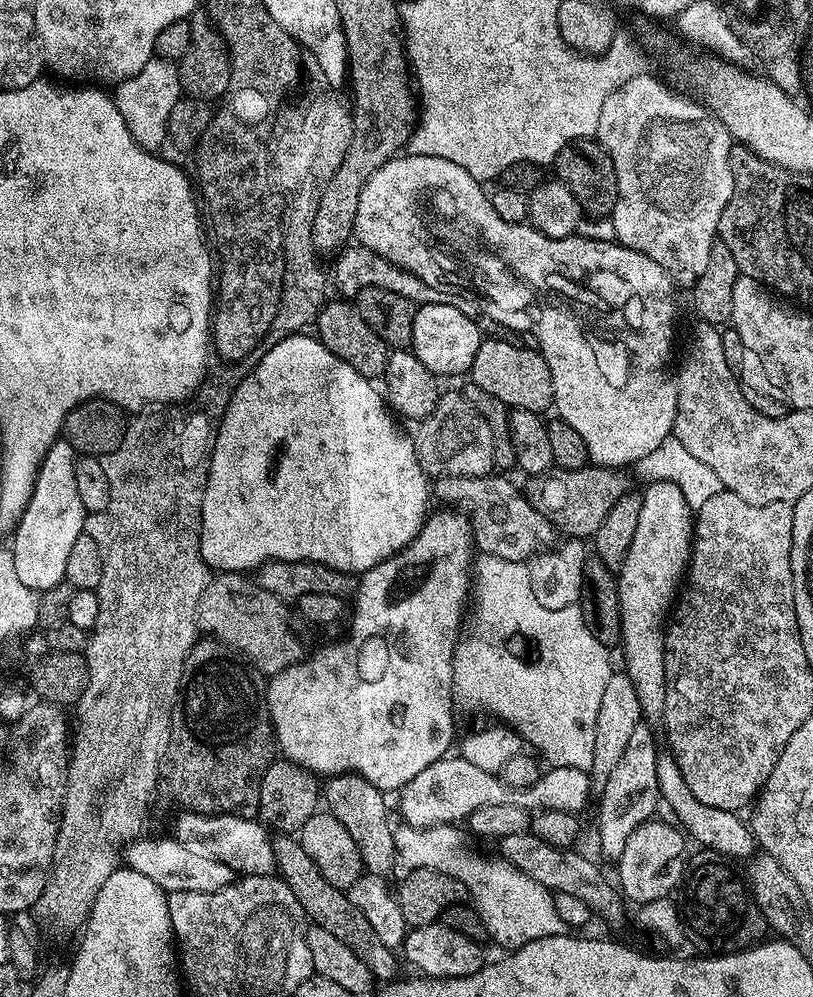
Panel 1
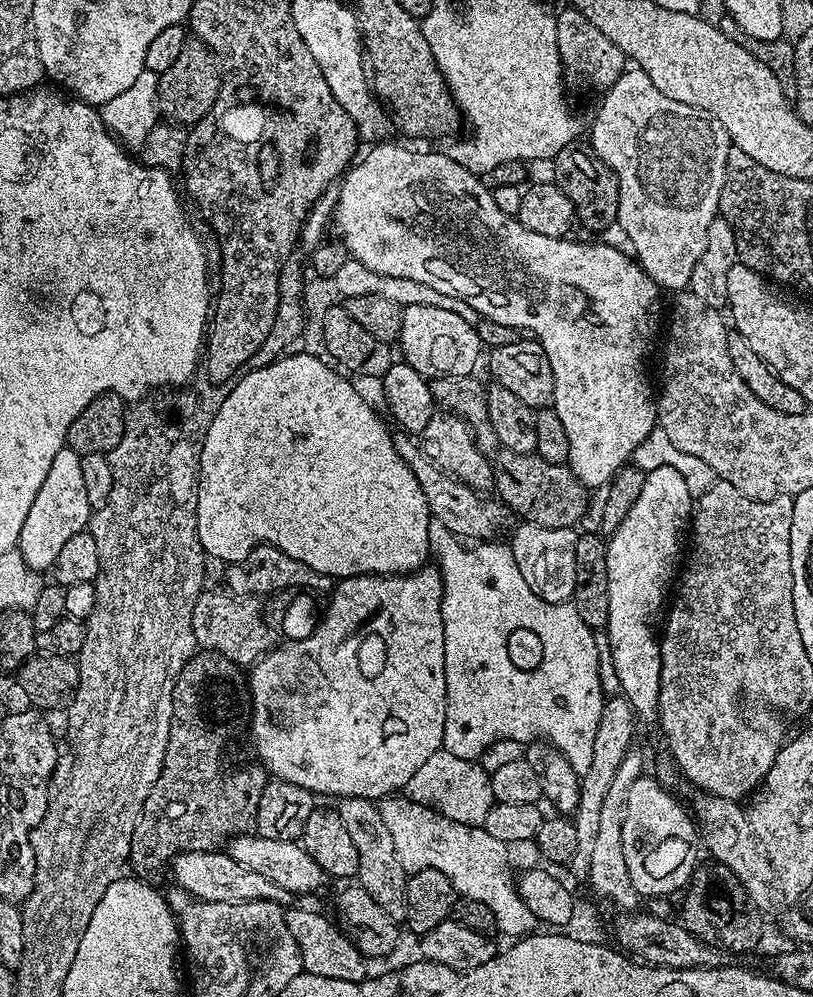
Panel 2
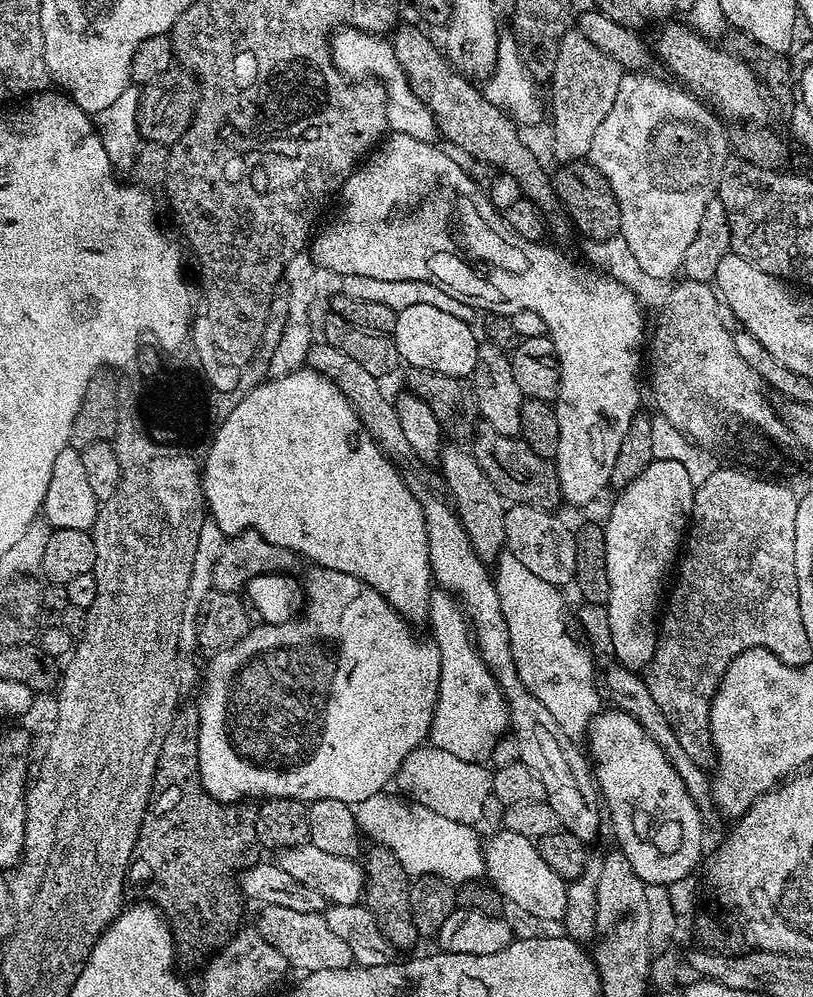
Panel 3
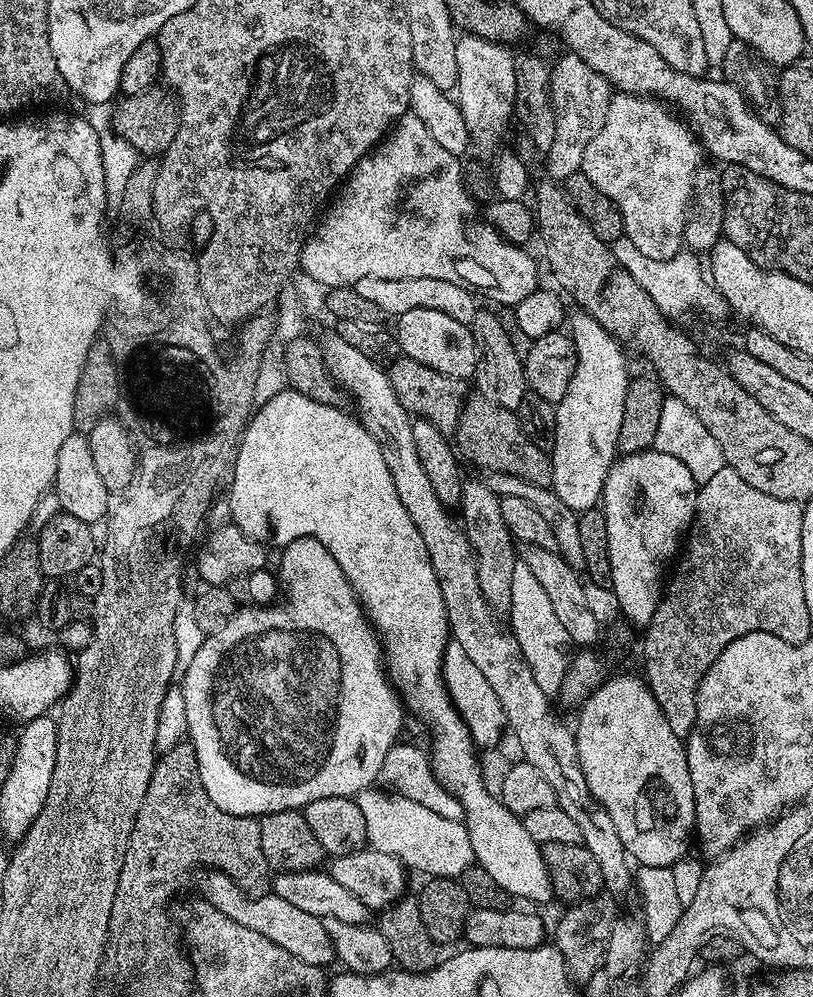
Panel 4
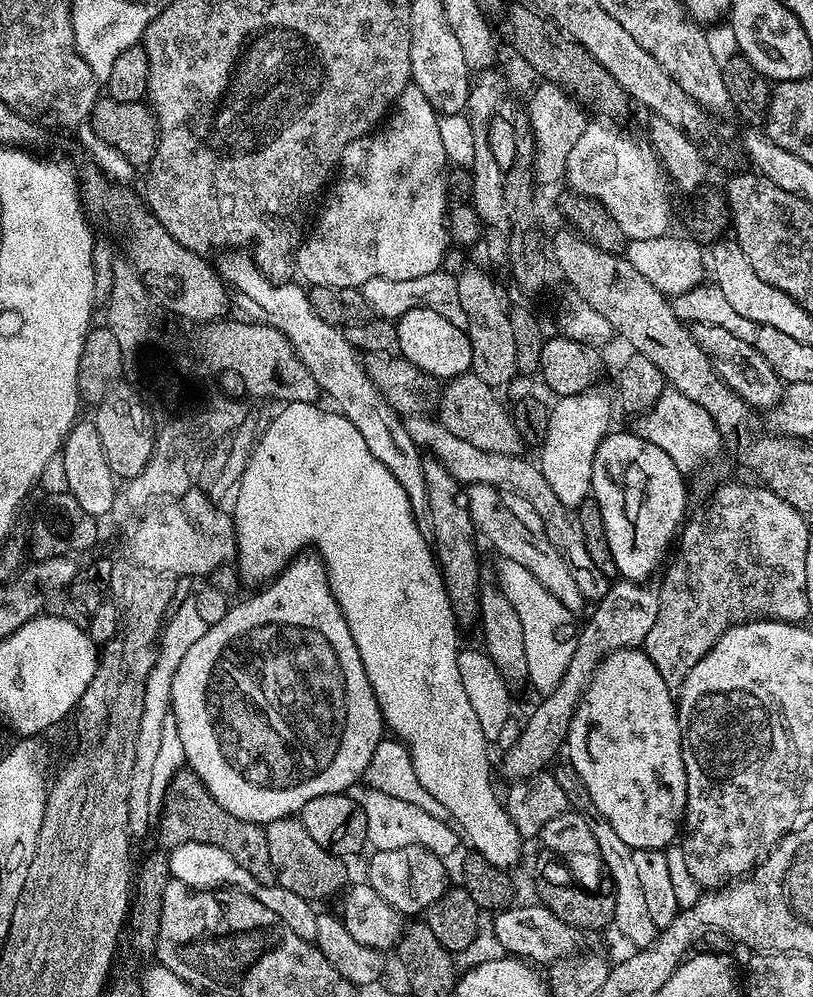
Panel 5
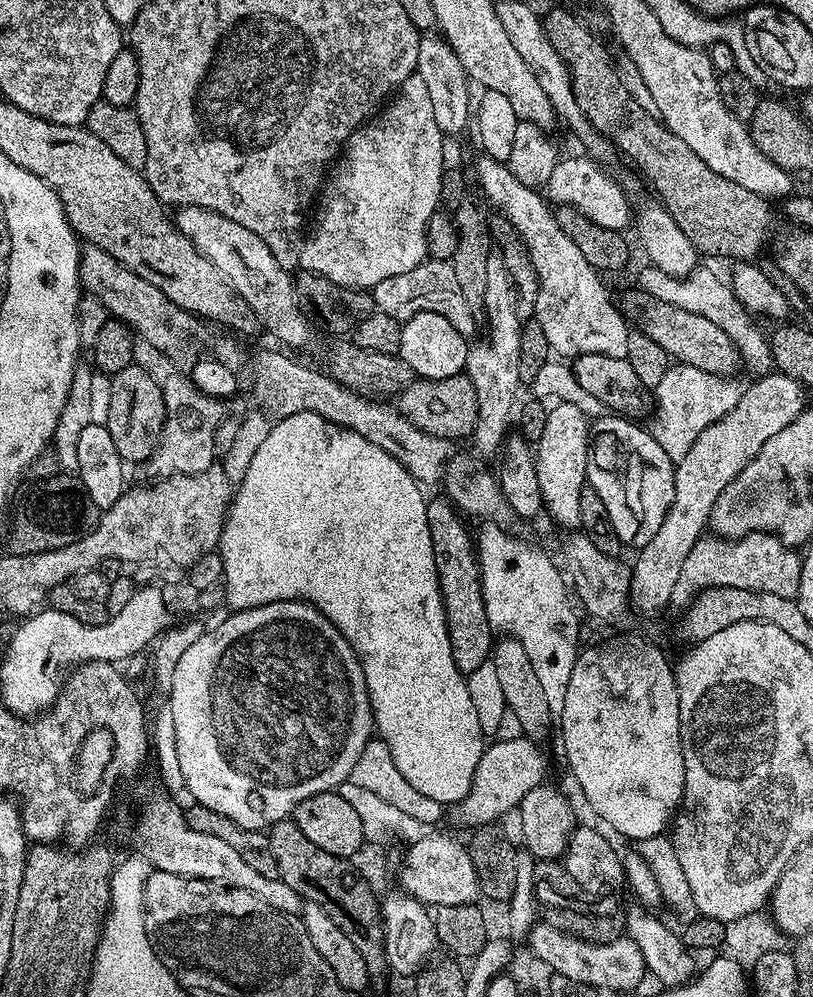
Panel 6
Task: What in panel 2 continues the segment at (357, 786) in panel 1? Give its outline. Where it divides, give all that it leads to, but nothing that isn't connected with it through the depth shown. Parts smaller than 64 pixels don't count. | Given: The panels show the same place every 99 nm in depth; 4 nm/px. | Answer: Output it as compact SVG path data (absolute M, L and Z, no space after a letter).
M345 796L339 801L338 811L342 822L346 822L346 830L350 830L350 839L354 841L354 847L358 850L358 870L355 874L355 879L358 881L359 887L366 890L366 894L370 894L370 898L374 898L374 902L378 902L378 906L382 906L382 910L387 916L400 918L408 911L408 903L406 902L406 886L408 885L409 873L405 872L402 862L398 862L398 850L394 850L394 838L390 838L390 830L386 830L386 822L382 822L379 807L373 801L362 798L361 796Z

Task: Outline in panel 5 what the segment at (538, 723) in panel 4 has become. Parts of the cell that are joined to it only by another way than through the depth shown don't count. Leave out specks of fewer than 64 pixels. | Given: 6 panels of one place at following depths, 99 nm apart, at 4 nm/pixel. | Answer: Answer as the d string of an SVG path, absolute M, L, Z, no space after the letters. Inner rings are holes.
M243 259L224 260L221 264L218 264L218 271L225 285L231 286L233 289L236 287L264 315L261 317L271 324L272 327L278 329L290 342L290 346L294 346L294 350L298 354L298 358L302 358L306 370L310 370L310 374L314 374L314 382L318 382L321 393L325 397L329 396L337 404L333 405L338 409L340 415L346 417L350 422L354 422L358 434L362 434L362 438L366 438L366 446L370 446L370 454L374 454L374 458L378 458L378 462L382 462L382 466L386 466L386 470L390 470L390 474L394 474L394 478L398 478L398 486L402 486L402 490L406 490L408 501L412 507L412 512L416 515L417 521L427 521L428 503L426 502L426 481L422 479L421 449L417 448L416 443L410 438L408 425L402 422L400 413L392 410L392 407L382 398L382 394L374 386L374 382L367 372L365 372L361 353L357 352L341 329L335 328L333 324L318 318L314 314L314 310L308 301L307 291L299 283L285 282L273 284L271 280L266 279L257 270L251 259ZM570 766L555 769L556 780L562 786L562 790L568 795L569 805L582 816L588 817L588 825L594 830L594 842L598 842L600 857L604 863L604 870L610 883L615 898L612 924L633 945L633 949L648 948L654 943L658 935L653 919L650 918L649 910L645 905L645 895L642 894L641 880L637 875L637 866L633 863L633 849L614 834L614 826L606 822L606 818L593 814L592 799L578 774Z

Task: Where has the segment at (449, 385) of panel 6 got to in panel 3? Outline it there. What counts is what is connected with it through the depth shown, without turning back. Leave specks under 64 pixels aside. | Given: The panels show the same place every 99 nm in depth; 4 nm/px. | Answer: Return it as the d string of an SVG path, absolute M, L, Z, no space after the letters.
M480 430L475 433L471 444L471 454L478 462L478 466L482 466L482 474L486 474L490 482L494 482L494 486L501 492L505 501L549 510L555 509L556 503L561 503L560 483L556 477L555 463L534 454L534 450L530 450L527 442L521 440L519 436Z

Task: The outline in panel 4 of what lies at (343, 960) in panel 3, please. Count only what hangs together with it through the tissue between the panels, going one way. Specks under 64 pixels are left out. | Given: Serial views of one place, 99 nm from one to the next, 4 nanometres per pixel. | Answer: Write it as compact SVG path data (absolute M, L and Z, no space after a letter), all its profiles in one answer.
M212 870L207 875L200 884L204 891L203 899L234 922L258 930L258 934L270 938L270 942L278 942L282 950L290 950L294 958L300 958L310 966L324 968L336 960L334 942L330 942L330 934L326 934L326 926L319 916L306 914L306 910L298 910L298 906L290 906L290 902L282 902L282 898L271 894L249 898L225 872Z

